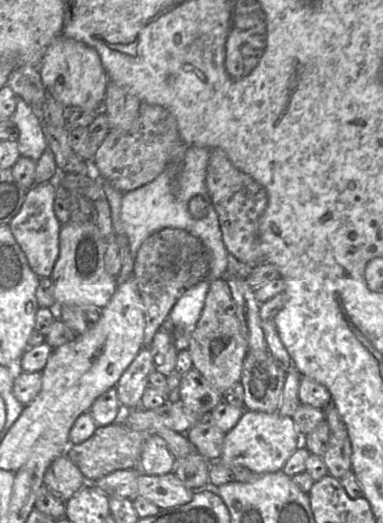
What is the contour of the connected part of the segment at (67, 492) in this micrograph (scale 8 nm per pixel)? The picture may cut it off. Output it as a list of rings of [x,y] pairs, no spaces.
[[[66,454],[56,458],[47,468],[43,485],[56,497],[67,502],[87,481]]]

